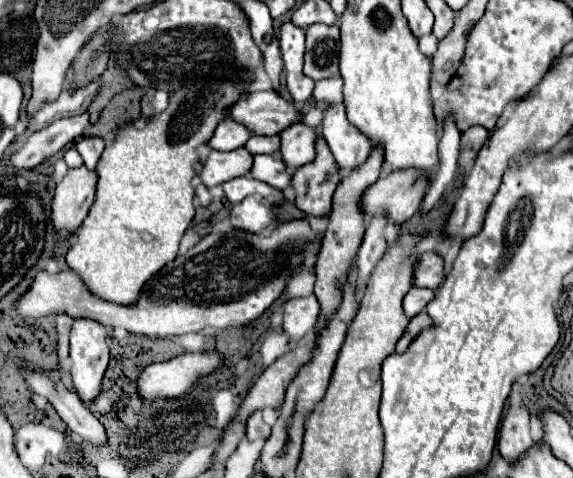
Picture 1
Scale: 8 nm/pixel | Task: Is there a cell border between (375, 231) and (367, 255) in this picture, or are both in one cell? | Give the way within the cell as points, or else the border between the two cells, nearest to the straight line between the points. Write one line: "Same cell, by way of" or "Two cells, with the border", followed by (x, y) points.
Same cell, by way of (367, 249)

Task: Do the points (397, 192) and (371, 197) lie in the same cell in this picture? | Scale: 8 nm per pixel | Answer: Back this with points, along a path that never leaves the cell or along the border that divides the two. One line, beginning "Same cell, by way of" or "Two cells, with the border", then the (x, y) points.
Same cell, by way of (397, 197)

